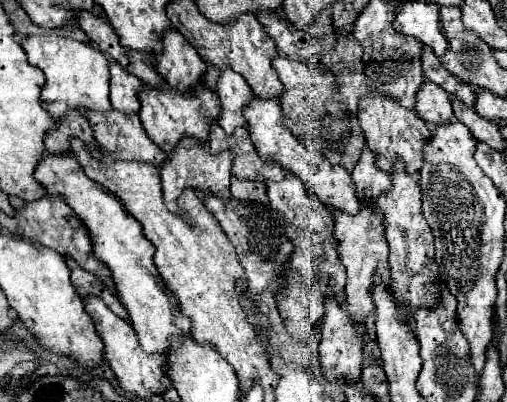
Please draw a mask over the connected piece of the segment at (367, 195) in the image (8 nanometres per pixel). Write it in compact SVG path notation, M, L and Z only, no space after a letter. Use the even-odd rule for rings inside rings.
M367 145L361 149L361 159L351 173L351 179L355 181L361 203L371 207L375 207L375 197L389 187L389 175L377 167L377 155Z

